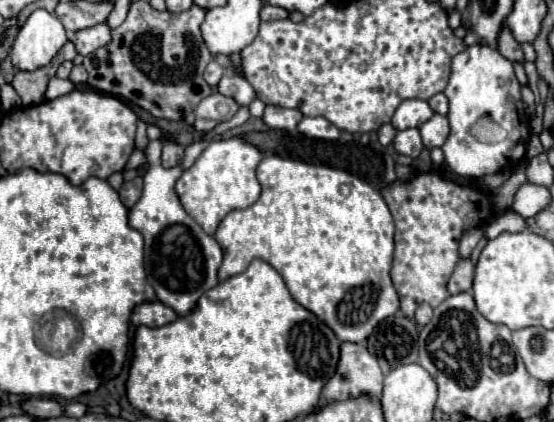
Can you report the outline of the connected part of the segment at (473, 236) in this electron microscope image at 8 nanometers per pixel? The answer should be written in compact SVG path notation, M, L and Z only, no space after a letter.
M471 227L463 233L461 237L461 245L459 245L459 253L461 257L469 257L471 251L475 249L475 245L479 243L479 239L483 237L483 229L481 227Z

